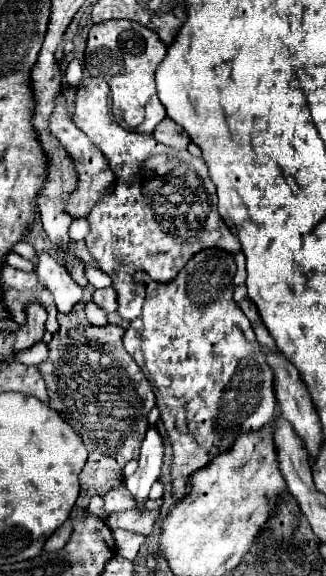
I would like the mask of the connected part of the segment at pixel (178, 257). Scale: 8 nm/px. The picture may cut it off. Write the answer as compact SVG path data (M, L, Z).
M84 77L78 87L76 87L76 107L74 107L74 123L78 129L82 129L90 141L94 141L94 145L98 145L102 149L102 153L106 153L110 169L116 175L116 183L112 193L104 195L104 201L98 201L94 205L94 209L88 215L90 221L90 233L86 237L86 245L88 251L92 253L92 257L96 259L98 267L108 273L112 277L112 287L118 293L118 313L132 321L132 311L130 311L130 300L132 300L132 290L135 288L144 288L134 282L134 273L136 271L146 271L152 279L168 283L176 277L176 273L186 265L186 261L196 255L202 249L208 247L220 247L226 249L230 253L236 253L240 249L240 241L238 237L230 231L230 227L226 225L226 221L220 217L216 205L216 189L210 187L210 183L206 183L206 179L202 179L202 187L206 189L208 195L212 195L212 201L198 201L198 191L196 189L188 189L188 187L180 187L176 183L176 179L172 179L170 175L160 175L160 169L188 169L188 167L204 167L202 159L194 159L188 151L174 151L166 145L160 145L152 135L142 135L142 133L132 133L122 129L112 113L112 97L110 97L110 89L108 83L104 83L102 77Z

